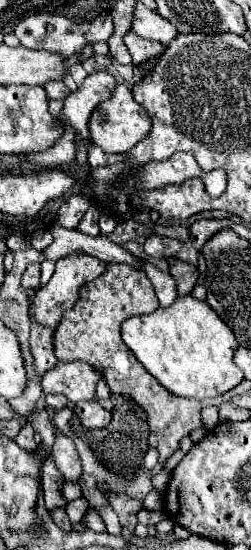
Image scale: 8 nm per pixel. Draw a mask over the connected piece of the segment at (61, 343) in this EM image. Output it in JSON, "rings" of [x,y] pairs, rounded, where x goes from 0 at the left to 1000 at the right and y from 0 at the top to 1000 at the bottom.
{"rings":[[[430,480],[414,498],[382,509],[351,513],[319,527],[311,549],[263,567],[215,604],[223,625],[223,651],[247,658],[327,655],[382,669],[438,709],[454,716],[494,716],[542,727],[582,756],[590,756],[590,807],[629,818],[637,844],[653,847],[661,836],[717,815],[717,800],[749,793],[765,782],[813,778],[797,745],[797,727],[717,724],[669,713],[645,698],[622,695],[606,680],[542,655],[542,647],[510,636],[510,629],[478,615],[478,589],[550,571],[598,571],[629,560],[629,542],[614,535],[614,520],[566,491],[486,484],[486,480]]]}

